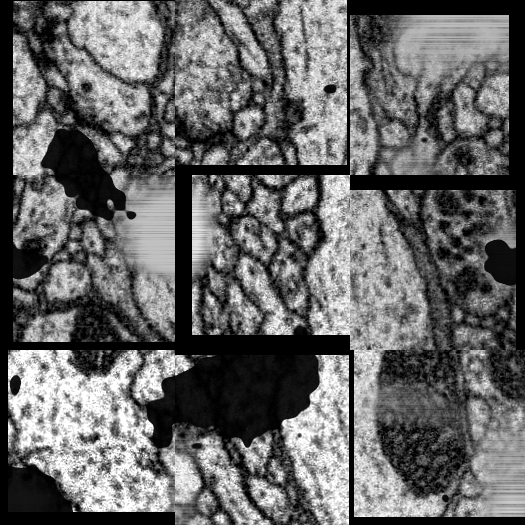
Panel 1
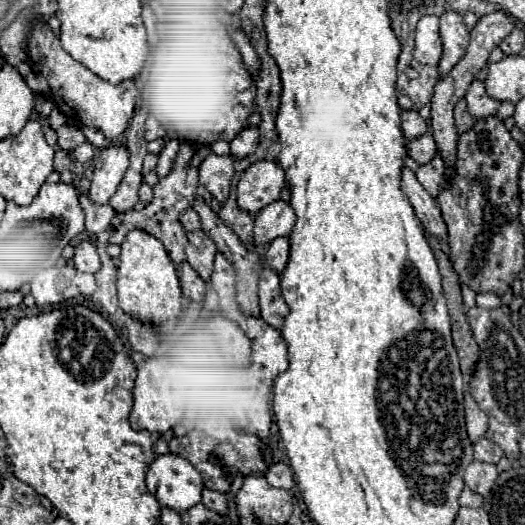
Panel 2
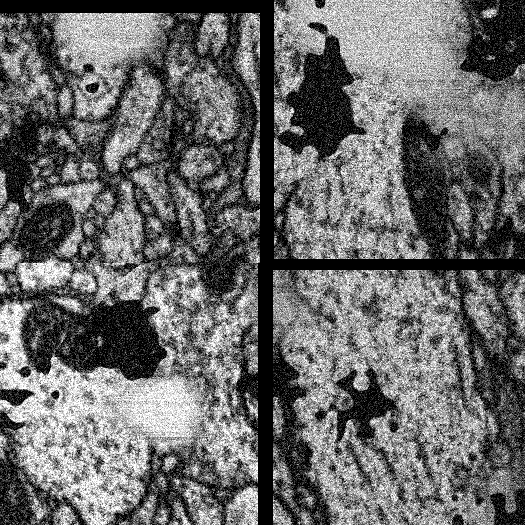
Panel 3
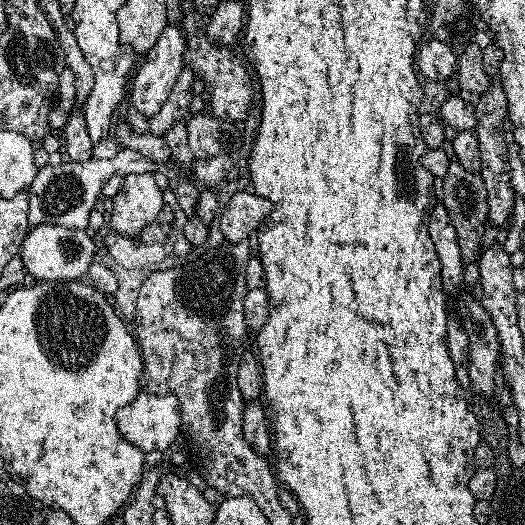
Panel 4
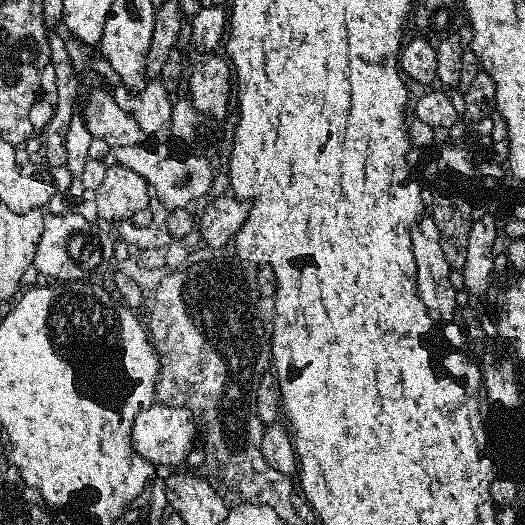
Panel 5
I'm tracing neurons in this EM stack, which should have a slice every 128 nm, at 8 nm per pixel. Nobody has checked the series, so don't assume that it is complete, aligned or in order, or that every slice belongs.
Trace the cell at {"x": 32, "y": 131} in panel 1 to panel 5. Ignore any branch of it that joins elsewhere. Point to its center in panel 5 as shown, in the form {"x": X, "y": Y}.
{"x": 13, "y": 238}

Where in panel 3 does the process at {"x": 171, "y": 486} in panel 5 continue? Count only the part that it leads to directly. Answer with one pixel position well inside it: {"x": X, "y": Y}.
{"x": 207, "y": 514}

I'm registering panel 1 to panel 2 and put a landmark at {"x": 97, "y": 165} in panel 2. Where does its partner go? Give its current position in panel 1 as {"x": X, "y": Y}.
{"x": 109, "y": 165}

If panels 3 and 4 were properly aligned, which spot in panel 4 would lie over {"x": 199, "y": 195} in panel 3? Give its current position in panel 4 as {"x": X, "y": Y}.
{"x": 212, "y": 175}

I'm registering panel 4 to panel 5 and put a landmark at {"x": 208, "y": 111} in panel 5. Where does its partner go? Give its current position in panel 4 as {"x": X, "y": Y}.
{"x": 224, "y": 115}

